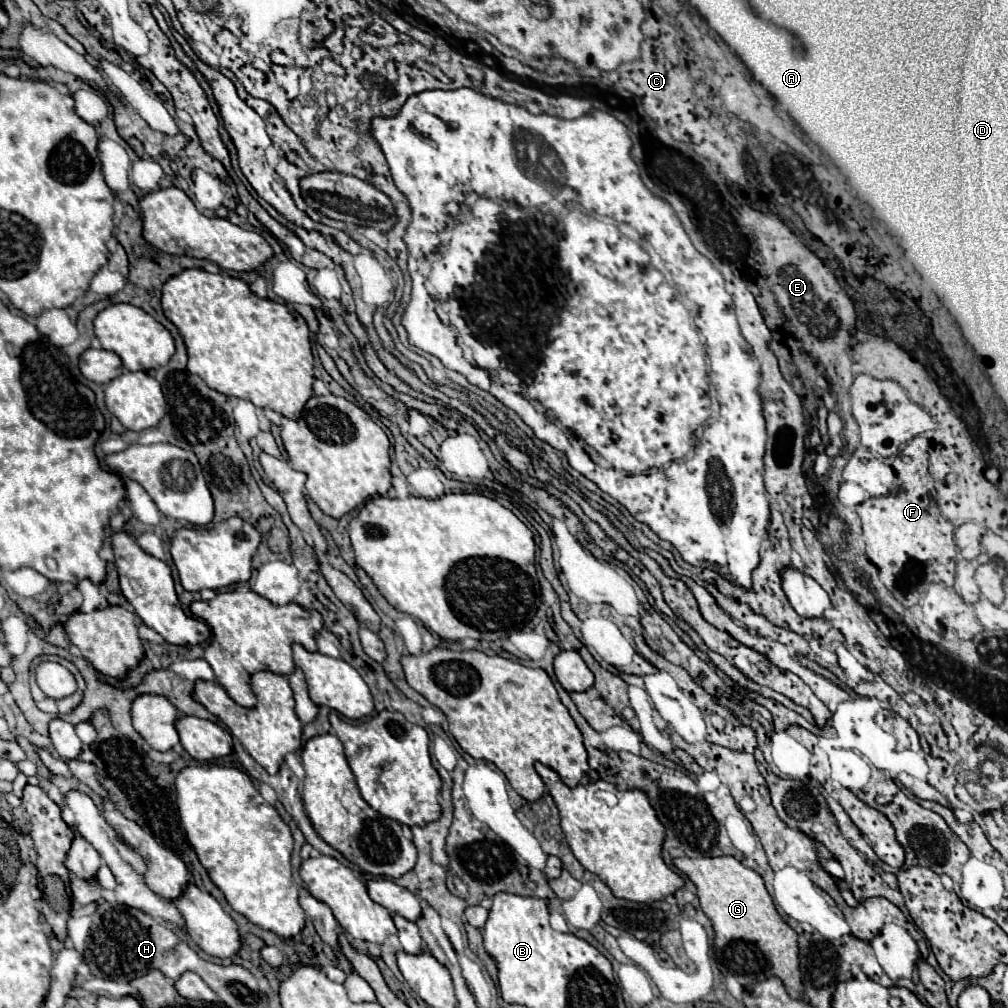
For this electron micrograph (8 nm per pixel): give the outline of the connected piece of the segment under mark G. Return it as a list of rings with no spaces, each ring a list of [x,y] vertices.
[[[733,856],[675,858],[673,864],[695,884],[701,910],[713,924],[713,952],[721,974],[737,978],[743,986],[777,976],[791,998],[801,998],[803,984],[799,972],[797,934],[777,914],[761,876]]]

